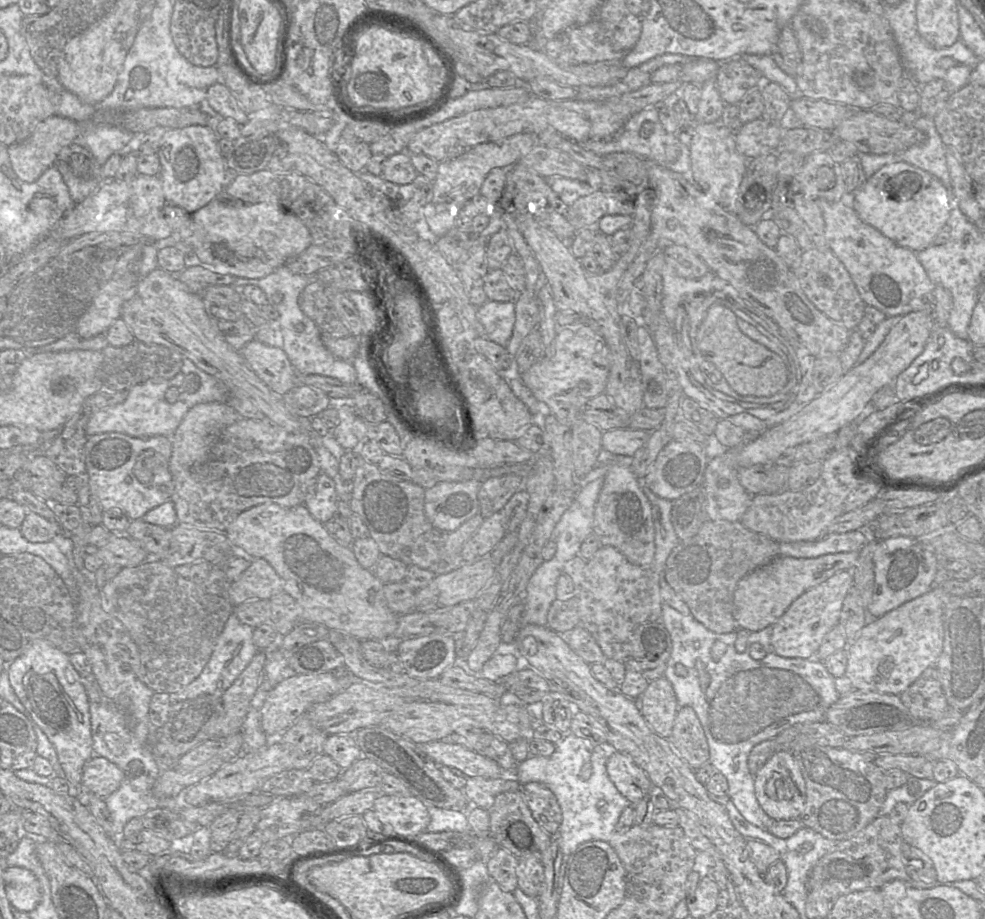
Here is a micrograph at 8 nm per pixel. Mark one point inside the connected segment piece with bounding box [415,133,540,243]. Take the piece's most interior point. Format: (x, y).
(458, 180)

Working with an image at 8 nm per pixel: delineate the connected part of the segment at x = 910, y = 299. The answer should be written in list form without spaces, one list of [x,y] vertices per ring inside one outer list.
[[[846,194],[839,202],[814,200],[820,207],[825,221],[825,238],[830,250],[843,263],[866,305],[877,308],[887,317],[902,317],[916,311],[930,313],[930,295],[936,286],[919,262],[916,252],[897,245],[876,228],[862,221],[850,204],[854,194]]]

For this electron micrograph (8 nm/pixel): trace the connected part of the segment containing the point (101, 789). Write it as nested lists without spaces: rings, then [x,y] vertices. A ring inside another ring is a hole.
[[[94,754],[83,768],[82,786],[98,798],[105,798],[121,786],[124,777],[115,763]]]

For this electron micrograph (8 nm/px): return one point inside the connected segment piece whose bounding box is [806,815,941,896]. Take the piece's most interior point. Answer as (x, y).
(872, 858)

